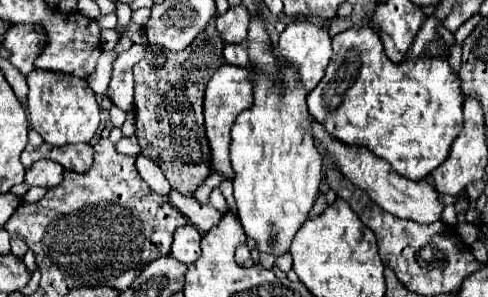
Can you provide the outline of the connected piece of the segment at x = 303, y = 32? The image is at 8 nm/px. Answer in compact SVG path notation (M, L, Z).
M295 19L283 31L277 53L299 67L305 89L313 89L331 59L331 35L329 29L311 19Z

